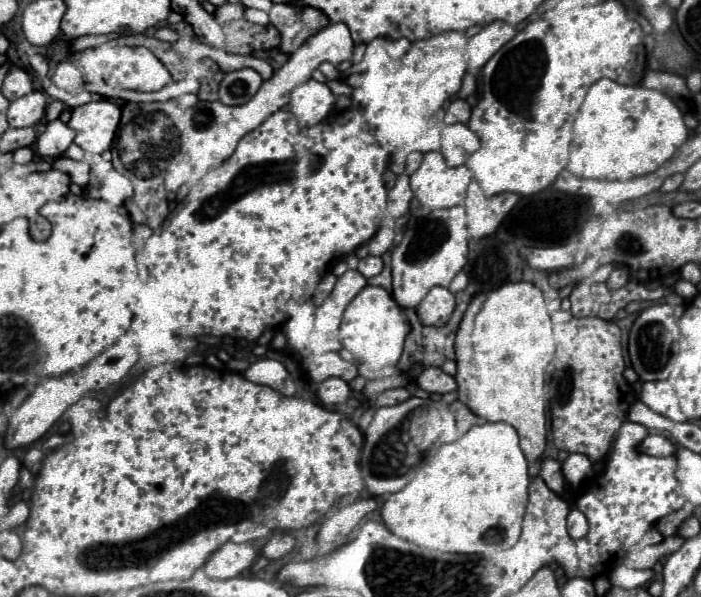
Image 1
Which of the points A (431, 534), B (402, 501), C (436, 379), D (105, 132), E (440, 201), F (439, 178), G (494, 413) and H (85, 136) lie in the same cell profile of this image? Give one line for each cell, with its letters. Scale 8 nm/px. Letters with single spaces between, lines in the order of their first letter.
A B
C
D H
E F
G

